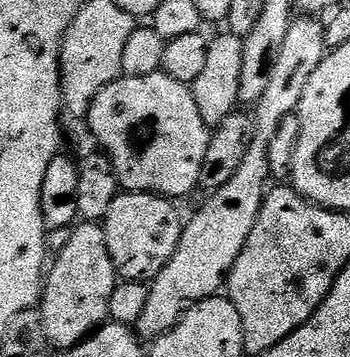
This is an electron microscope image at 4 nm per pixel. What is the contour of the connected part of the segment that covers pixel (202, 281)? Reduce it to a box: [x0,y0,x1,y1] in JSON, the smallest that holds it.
[134,16,326,340]

